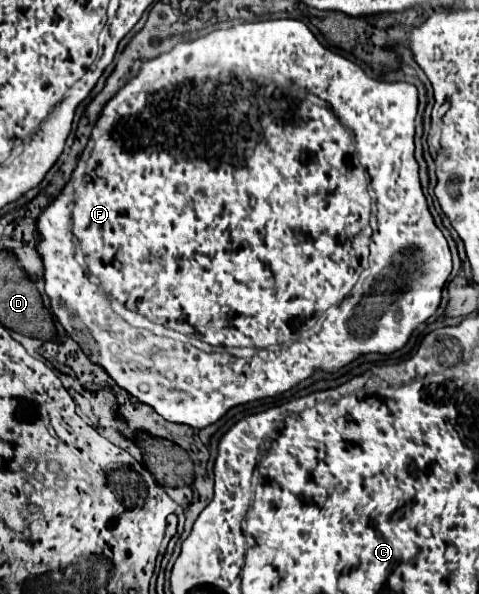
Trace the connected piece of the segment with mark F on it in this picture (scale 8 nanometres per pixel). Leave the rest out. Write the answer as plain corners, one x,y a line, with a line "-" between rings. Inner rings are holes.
284,18
284,19
273,19
273,21
259,21
259,23
239,23
239,25
235,25
235,27
231,27
231,29
221,29
221,31
213,31
213,33
209,33
209,35
205,35
205,37
201,37
201,39
195,39
195,41
183,41
183,43
179,43
179,45
177,45
177,47
175,47
175,49
173,49
173,51
169,51
169,53
165,53
165,55
161,55
161,57
157,57
157,59
151,59
151,61
147,61
147,63
145,63
145,65
143,65
143,67
141,67
141,73
139,73
139,75
137,75
137,77
135,77
135,79
131,79
131,81
127,81
127,85
125,85
125,89
121,89
121,93
117,93
117,95
115,95
115,97
113,97
113,99
111,99
111,101
109,101
109,105
105,105
105,109
103,109
103,111
101,111
101,115
100,115
100,116
99,116
99,119
98,119
98,120
97,120
97,123
95,123
95,125
94,125
94,127
93,127
93,130
92,130
92,134
91,134
91,137
90,137
90,138
89,138
89,141
88,141
88,143
87,143
87,145
86,145
86,147
85,147
85,149
84,149
84,150
83,150
83,152
82,152
82,153
87,153
87,157
85,157
85,155
83,155
83,159
81,159
81,161
79,161
79,165
77,165
77,169
75,169
75,173
73,173
73,177
71,177
71,181
69,181
69,183
67,183
67,187
65,187
65,189
63,189
63,191
61,191
61,195
59,195
59,197
57,197
57,199
55,199
55,201
53,201
53,203
51,203
51,205
49,205
49,207
47,207
47,209
45,209
45,211
43,211
43,213
41,213
41,217
39,217
39,221
37,221
37,229
39,229
39,233
41,233
41,243
39,243
39,245
37,245
37,251
39,251
39,253
41,253
41,257
43,257
43,265
45,265
45,291
47,291
47,295
49,295
49,297
51,297
51,309
53,309
53,315
55,315
55,317
57,317
57,319
59,319
59,323
61,323
61,325
63,325
63,329
65,329
65,331
67,331
67,333
69,333
69,335
71,335
71,337
73,337
73,339
75,339
75,341
77,341
77,343
79,343
79,345
81,345
81,349
83,349
83,351
85,351
85,353
87,353
87,355
89,355
89,359
91,359
91,361
93,361
93,363
99,363
99,365
101,365
101,367
103,367
103,369
105,369
105,371
107,371
107,373
109,373
109,375
111,375
111,377
113,377
113,379
115,379
115,383
117,383
117,385
119,385
119,387
123,387
123,389
127,389
127,391
129,391
129,393
131,393
131,395
133,395
133,397
137,397
137,399
139,399
139,401
141,401
141,403
147,403
147,405
151,405
151,407
153,407
153,409
155,409
155,411
157,411
157,413
159,413
159,415
161,415
161,417
163,417
163,419
167,419
167,421
175,421
175,423
185,423
185,425
191,425
191,427
195,427
195,429
203,429
203,427
207,427
207,425
211,425
211,423
215,423
215,421
217,421
217,419
221,419
221,417
223,417
223,415
225,415
225,413
227,413
227,411
229,411
229,409
231,409
231,407
235,407
235,405
239,405
239,403
247,403
247,401
255,401
255,399
263,399
263,397
273,397
273,395
277,395
277,393
283,393
283,391
287,391
287,389
291,389
291,387
293,387
293,385
297,385
297,383
299,383
299,381
303,381
303,379
307,379
307,377
309,377
309,375
311,375
311,373
313,373
313,371
315,371
315,369
325,369
325,371
337,371
337,369
341,369
341,367
343,367
343,365
347,365
347,363
349,363
349,361
353,361
353,359
357,359
357,357
359,357
359,355
363,355
363,353
393,353
393,351
397,351
397,349
401,349
401,347
403,347
403,345
405,345
405,343
407,343
407,339
409,339
409,335
411,335
411,333
413,333
413,331
415,331
415,327
417,327
417,325
421,325
421,323
423,323
423,321
427,321
427,319
429,319
429,317
431,317
431,315
433,315
433,313
435,313
435,311
437,311
437,309
439,309
439,305
441,305
441,291
443,291
443,287
445,287
445,283
447,283
447,277
449,277
449,273
451,273
451,251
449,251
449,245
447,245
447,239
445,239
445,237
443,237
443,233
441,233
441,231
439,231
439,227
437,227
437,225
435,225
435,221
433,221
433,215
431,215
431,211
429,211
429,207
427,207
427,199
425,199
425,195
423,195
423,191
421,191
421,183
420,183
420,178
419,178
419,165
417,165
417,161
415,161
415,156
414,156
414,153
413,153
413,151
415,151
415,143
413,143
413,137
415,137
415,117
417,117
417,105
419,105
419,103
417,103
417,89
415,89
415,85
411,85
411,83
383,83
383,81
379,81
379,79
371,79
371,77
367,77
367,75
365,75
365,71
363,71
363,69
361,69
361,67
359,67
359,65
357,65
357,63
353,63
353,61
349,61
349,59
345,59
345,57
343,57
343,55
339,55
339,53
333,53
333,51
331,51
331,49
327,49
327,47
323,47
323,45
321,45
321,43
319,43
319,41
317,41
317,37
315,37
315,35
313,35
313,33
311,33
311,29
309,29
309,27
307,27
307,25
305,25
305,23
303,23
303,21
297,21
297,19
288,19
288,18
-
357,155
359,155
359,161
361,161
361,159
369,159
369,181
367,181
367,171
365,171
365,167
363,167
363,163
359,163
359,161
357,161
-
73,185
81,185
81,187
79,187
79,189
77,189
77,191
75,191
75,207
73,207
-
369,195
371,195
371,199
373,199
373,211
375,211
375,217
377,217
377,231
375,231
375,233
373,233
373,229
371,229
371,225
369,225
369,213
371,213
371,201
369,201
-
73,233
75,233
75,237
77,237
77,239
79,239
79,243
81,243
81,249
83,249
83,253
85,253
85,263
87,263
87,267
89,267
89,271
91,271
91,273
93,273
93,275
97,275
97,277
99,277
99,285
101,285
101,287
99,287
99,285
95,285
95,283
91,283
91,279
89,279
89,275
87,275
87,271
85,271
85,267
83,267
83,265
79,265
79,263
77,263
77,261
75,261
75,243
77,243
77,241
73,241
-
371,233
373,233
373,241
375,241
375,243
377,243
377,245
379,245
379,249
381,249
381,257
379,257
379,263
377,263
377,265
381,265
381,267
379,267
379,273
377,273
377,275
373,275
373,281
369,281
369,285
365,285
365,293
363,293
363,297
359,297
359,299
355,299
355,297
351,297
351,291
353,291
353,287
355,287
355,283
357,283
357,281
359,281
359,275
361,275
361,271
363,271
363,269
365,269
365,267
367,267
367,263
369,263
369,239
371,239
-
107,293
109,293
109,295
113,295
113,297
117,297
117,299
119,299
119,301
121,301
121,303
125,303
125,305
127,305
127,307
129,307
129,309
137,309
137,311
139,311
139,313
141,313
141,315
140,315
140,314
139,314
139,313
137,313
137,312
135,312
135,311
131,311
131,310
129,310
129,309
128,309
128,308
127,308
127,307
126,307
126,306
125,306
125,305
124,305
124,304
121,304
121,303
120,303
120,302
118,302
118,301
117,301
117,300
115,300
115,299
113,299
113,298
111,298
111,297
110,297
110,299
111,299
111,303
110,303
110,299
109,299
109,296
108,296
108,295
107,295
-
369,301
377,301
377,311
369,311
-
148,319
151,319
151,321
155,321
155,323
163,323
163,325
167,325
167,327
173,327
173,329
177,329
177,331
183,331
183,333
185,333
185,331
189,331
189,333
191,333
191,335
201,335
201,339
203,339
203,340
201,340
201,339
200,339
200,338
198,338
198,337
195,337
195,336
190,336
190,335
180,335
180,337
181,337
181,338
186,338
186,339
187,339
187,341
189,341
189,342
190,342
190,343
191,343
191,344
192,344
192,345
189,345
189,343
187,343
187,345
177,345
177,343
173,343
173,341
171,341
171,339
167,339
167,337
171,337
171,338
173,338
173,330
172,330
172,329
170,329
170,328
167,328
167,327
164,327
164,326
163,326
163,325
159,325
159,324
155,324
155,323
153,323
153,322
151,322
151,321
149,321
149,320
148,320
-
289,333
297,333
297,334
296,334
296,338
295,338
295,340
293,340
293,341
290,341
290,342
289,342
289,343
288,343
288,344
286,344
286,345
285,345
285,344
284,344
284,345
282,345
282,349
281,349
281,350
279,350
279,351
275,351
275,352
272,352
272,351
270,351
270,350
269,350
269,349
268,349
268,348
266,348
266,349
265,349
265,347
269,347
269,345
275,345
275,344
277,344
277,343
278,343
278,341
279,341
279,339
281,339
281,336
283,336
283,337
284,337
284,336
285,336
285,337
289,337
-
210,345
213,345
213,347
259,347
259,349
258,349
258,353
257,353
257,354
255,354
255,355
253,355
253,357
251,357
251,359
245,359
245,357
239,357
239,359
237,359
237,357
233,357
233,355
229,355
229,353
225,353
225,351
220,351
220,349
212,349
212,347
211,347
211,346
210,346

